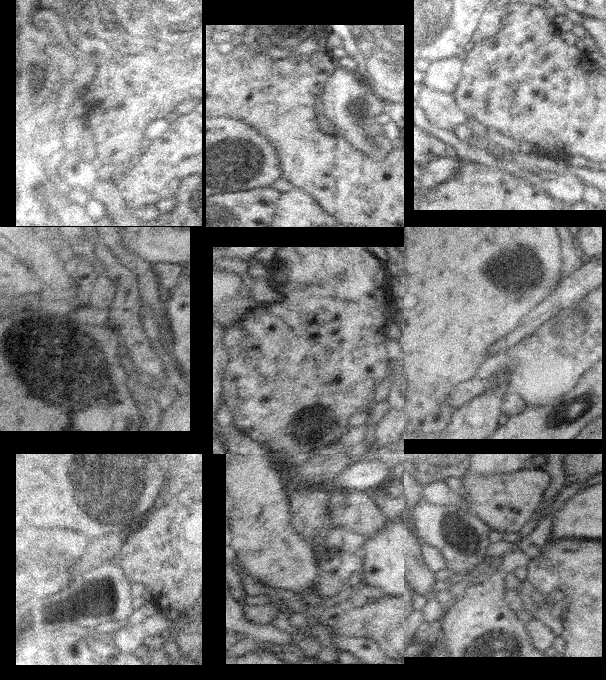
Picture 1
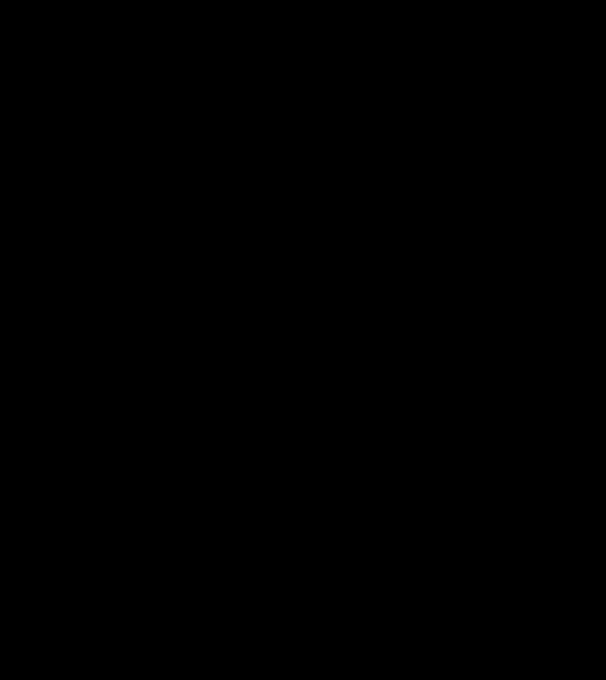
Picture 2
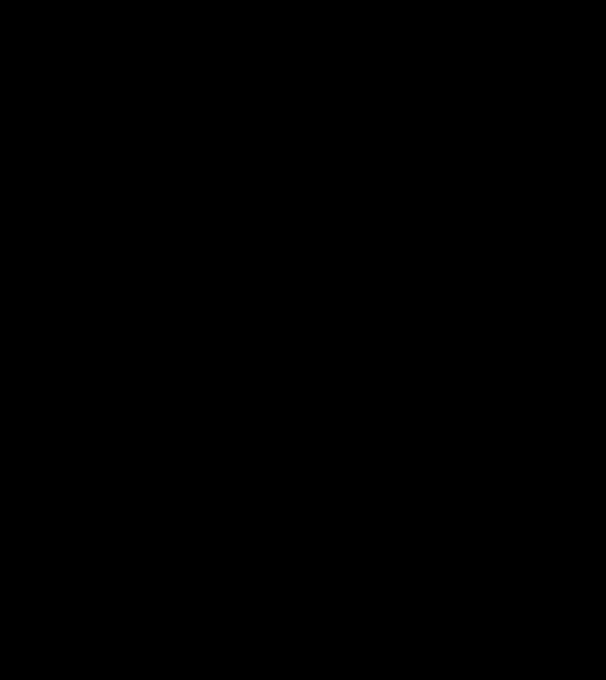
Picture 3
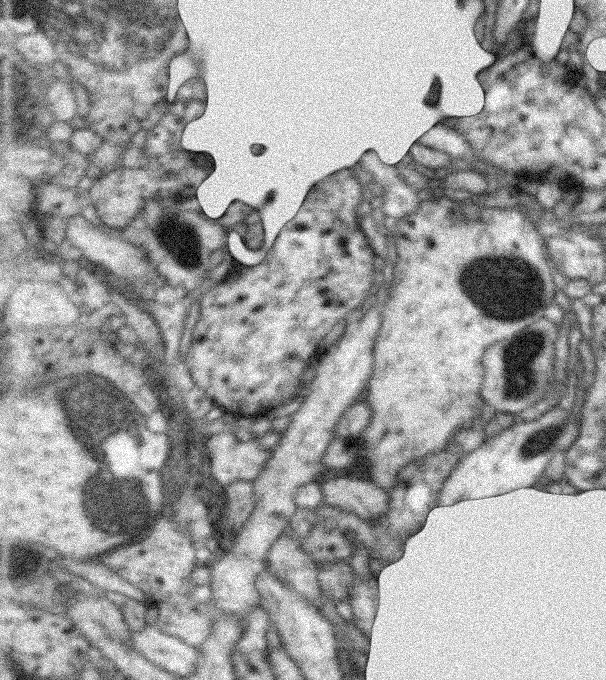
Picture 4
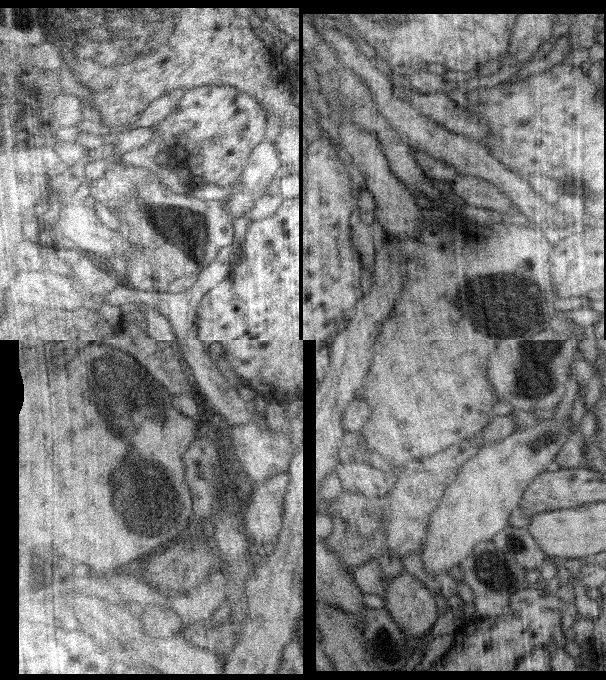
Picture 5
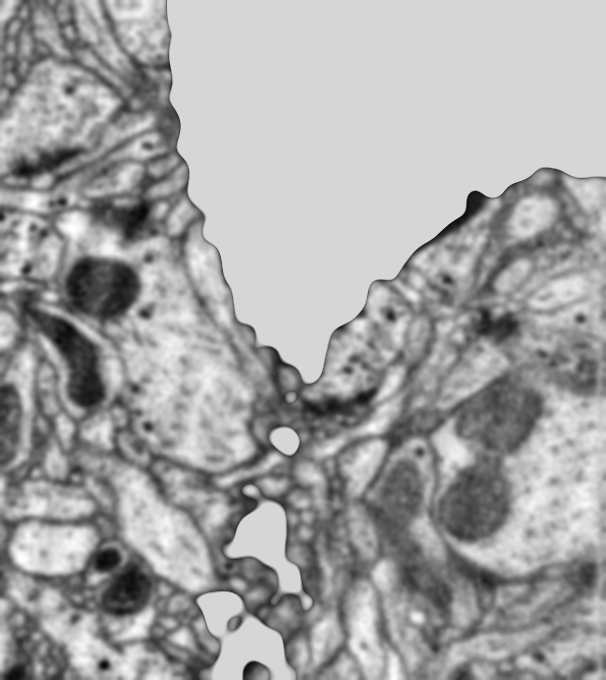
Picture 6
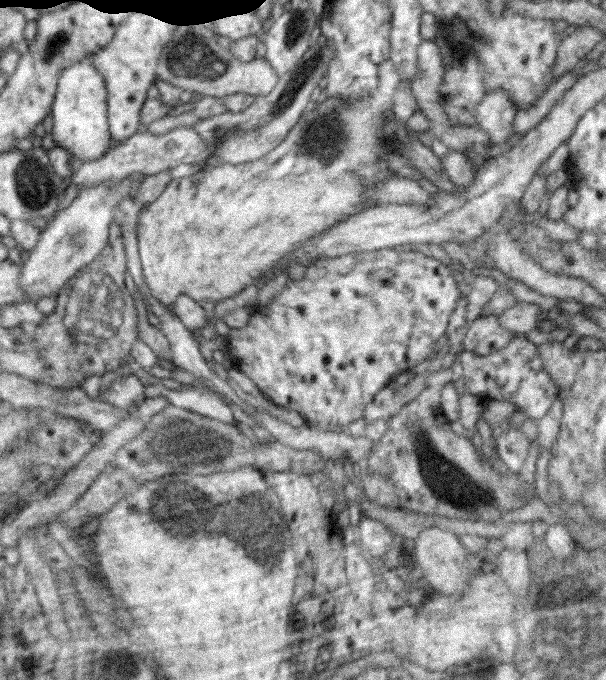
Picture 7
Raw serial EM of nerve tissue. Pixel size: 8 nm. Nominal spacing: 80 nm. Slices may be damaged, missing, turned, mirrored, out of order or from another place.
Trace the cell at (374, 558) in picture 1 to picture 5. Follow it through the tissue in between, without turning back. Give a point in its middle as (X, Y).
(412, 606)

